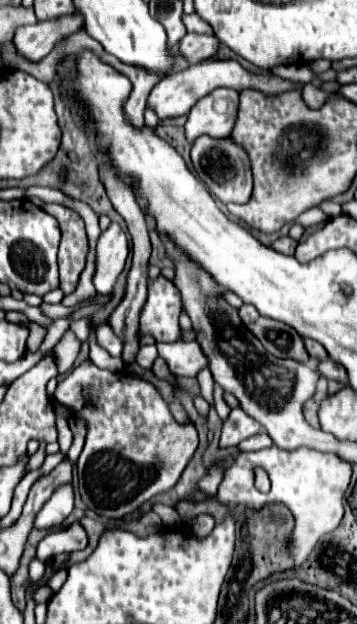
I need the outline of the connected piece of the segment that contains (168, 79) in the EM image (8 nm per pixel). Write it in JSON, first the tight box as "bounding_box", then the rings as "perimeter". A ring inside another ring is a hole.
{"bounding_box":[148,60,304,120],"perimeter":[[[206,60],[202,64],[196,64],[196,66],[190,66],[186,70],[172,72],[172,74],[164,76],[152,88],[150,98],[148,98],[148,106],[152,106],[156,110],[160,120],[170,118],[170,116],[182,116],[182,114],[188,114],[190,108],[200,98],[204,98],[206,94],[210,94],[218,86],[234,88],[238,92],[250,88],[250,90],[266,92],[268,96],[276,96],[276,94],[284,94],[288,90],[300,90],[304,84],[302,82],[292,82],[292,80],[286,80],[286,78],[280,78],[280,76],[274,76],[274,74],[254,74],[254,72],[248,72],[236,60]]]}

